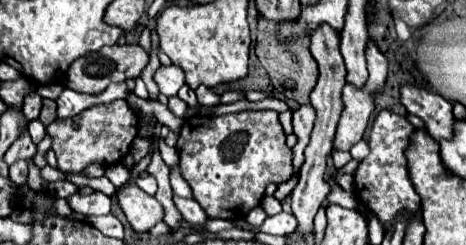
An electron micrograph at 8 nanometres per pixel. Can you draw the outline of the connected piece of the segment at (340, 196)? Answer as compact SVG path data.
M330 180L330 186L332 186L332 192L328 196L328 202L330 204L337 204L349 209L358 208L357 200L354 198L354 192L342 190L338 184L334 184L334 180Z

